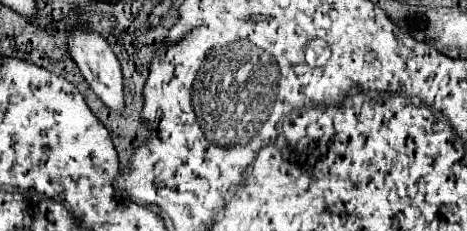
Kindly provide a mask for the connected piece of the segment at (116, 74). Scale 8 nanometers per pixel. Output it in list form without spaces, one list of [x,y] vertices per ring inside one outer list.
[[[82,28],[74,30],[72,36],[70,36],[70,48],[68,48],[72,60],[78,64],[82,76],[86,78],[86,82],[90,84],[90,88],[94,90],[94,94],[104,102],[106,108],[110,108],[112,112],[120,114],[124,112],[126,108],[126,102],[124,102],[124,80],[122,80],[122,68],[120,68],[120,62],[118,58],[114,56],[112,48],[108,46],[108,42],[100,36],[100,34],[92,34],[92,32],[86,32]]]

